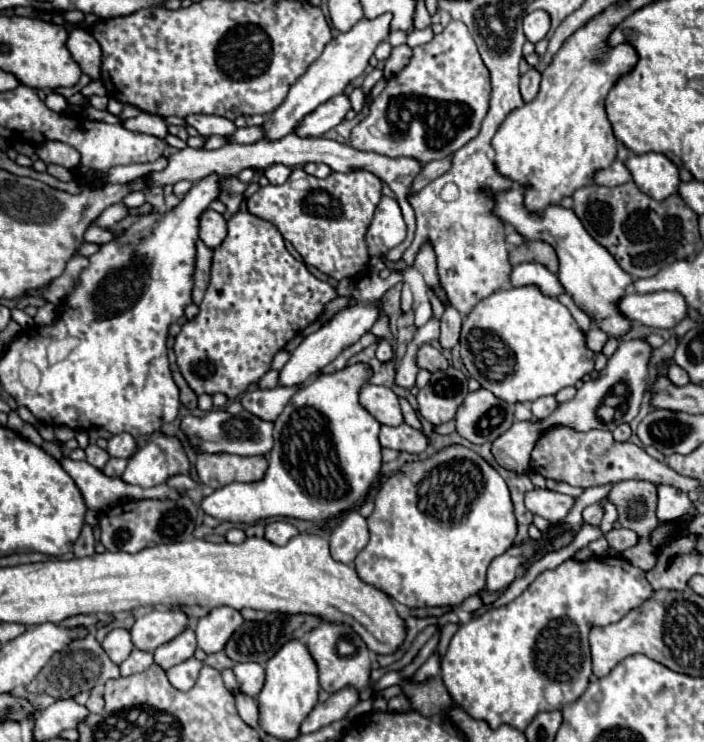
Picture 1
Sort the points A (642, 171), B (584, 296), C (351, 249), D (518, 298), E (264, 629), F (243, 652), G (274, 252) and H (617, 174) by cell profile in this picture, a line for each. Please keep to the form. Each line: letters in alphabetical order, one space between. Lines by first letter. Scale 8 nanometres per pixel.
A
B
C
D
E F
G
H

